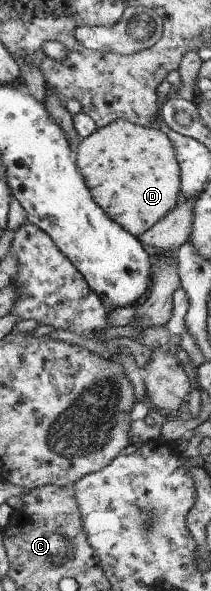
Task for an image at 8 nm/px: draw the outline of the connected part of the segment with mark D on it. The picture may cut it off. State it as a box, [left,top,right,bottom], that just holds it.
[75,119,179,236]

